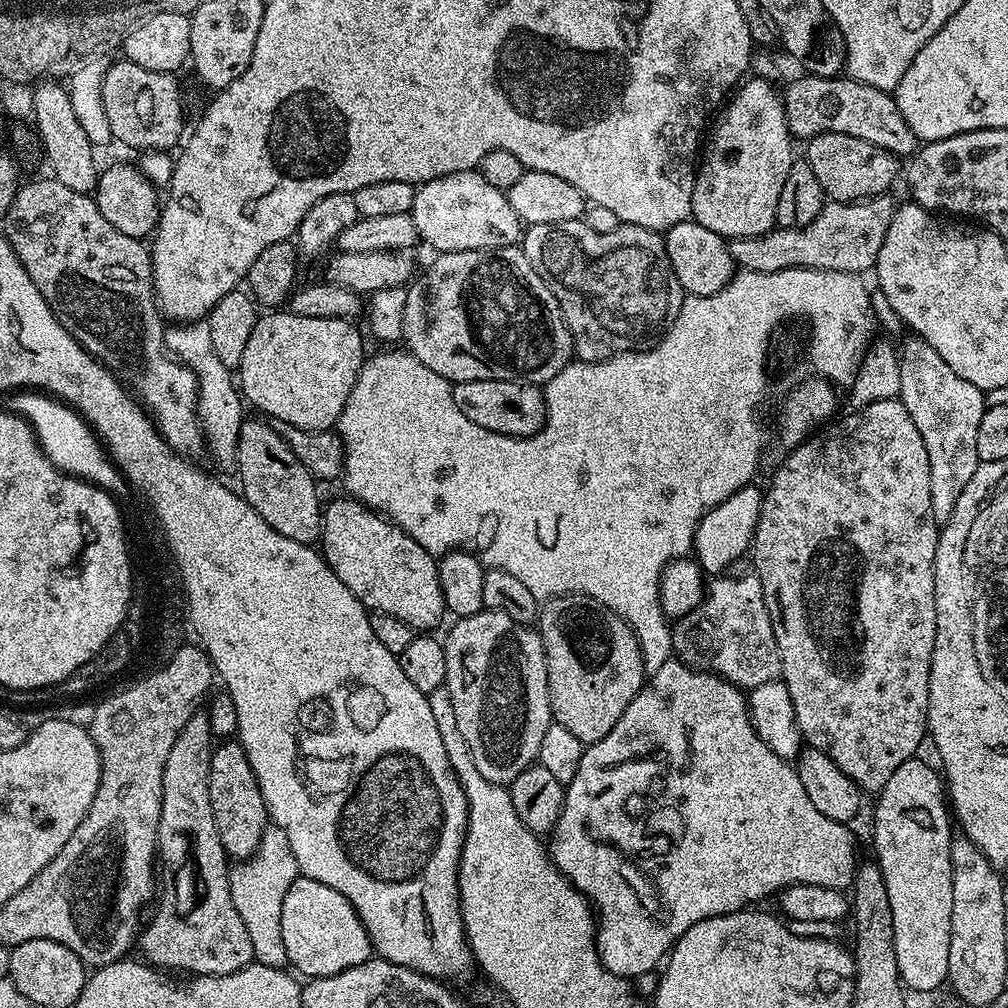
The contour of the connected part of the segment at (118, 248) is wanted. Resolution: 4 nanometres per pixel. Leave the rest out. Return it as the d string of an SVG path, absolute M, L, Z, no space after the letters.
M51 178L21 183L2 224L2 235L10 242L18 262L22 262L26 274L30 274L30 282L38 286L38 294L46 298L58 322L62 322L62 326L66 326L70 335L91 356L96 357L109 372L115 372L135 393L165 442L185 458L196 458L203 448L205 451L206 437L196 412L196 403L200 400L196 374L173 358L164 347L166 320L156 302L152 253L145 241L130 238L122 234L122 230L114 230L114 226L102 218L102 210L98 210L89 193L70 190L70 186L62 186L62 182Z

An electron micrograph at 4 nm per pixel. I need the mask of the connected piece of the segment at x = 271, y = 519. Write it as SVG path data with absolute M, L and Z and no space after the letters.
M264 418L256 419L260 420L245 419L238 434L238 450L234 468L235 471L240 471L239 491L242 493L244 501L250 506L254 506L254 510L258 510L261 518L271 528L278 530L278 534L286 534L286 538L294 538L294 542L302 542L309 546L315 545L320 539L322 527L322 499L320 500L320 492L316 489L318 481L315 476L310 474L310 470L306 470L306 466L302 466L302 462L296 457L294 450L290 450L290 446L286 446L286 442L273 430L271 423Z

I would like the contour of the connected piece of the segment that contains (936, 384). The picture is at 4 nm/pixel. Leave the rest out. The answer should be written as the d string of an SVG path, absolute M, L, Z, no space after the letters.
M911 338L899 349L900 357L900 395L898 399L906 406L910 418L914 418L914 426L918 426L918 434L922 434L922 442L926 442L926 458L930 458L930 506L934 506L934 518L937 525L947 524L950 514L954 514L954 505L966 490L966 482L974 475L980 464L978 458L978 422L982 422L985 409L985 393L978 386L970 386L966 378L958 378L950 366L938 355L938 350L930 346L922 338Z

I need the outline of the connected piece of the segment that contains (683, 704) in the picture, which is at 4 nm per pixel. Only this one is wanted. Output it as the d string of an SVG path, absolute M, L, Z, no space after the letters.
M679 658L667 660L662 666L662 670L651 673L650 679L641 688L640 693L634 698L634 702L630 702L630 706L626 706L626 714L622 714L622 718L618 718L618 722L614 722L614 730L610 730L610 734L606 734L606 738L602 738L598 742L587 745L582 754L582 762L578 762L578 774L574 774L574 778L566 785L564 794L564 805L562 806L562 814L558 818L556 827L550 833L552 839L552 848L550 844L550 855L553 862L558 866L558 870L563 876L567 877L578 891L584 893L588 897L595 915L598 917L596 926L596 952L600 956L600 960L604 963L607 972L613 972L615 976L625 978L633 978L632 976L644 976L656 963L659 965L661 961L667 957L672 948L676 944L678 938L682 938L682 934L686 934L686 930L690 930L690 926L694 926L698 922L702 922L706 918L714 918L722 914L730 914L747 909L755 900L764 900L768 895L779 893L785 888L789 888L791 884L813 884L814 886L830 886L831 888L839 888L841 890L851 889L852 879L856 877L856 865L858 857L855 856L856 840L852 837L852 828L847 824L839 824L830 818L826 818L826 814L814 810L814 802L810 802L810 797L806 795L805 788L802 787L802 778L798 778L795 767L789 761L778 758L778 754L774 754L774 750L770 750L770 746L766 746L766 742L762 742L762 738L758 738L758 734L752 725L752 719L748 713L748 701L745 693L736 685L725 680L723 676L717 676L708 670L697 670L695 667L689 666L685 661Z

